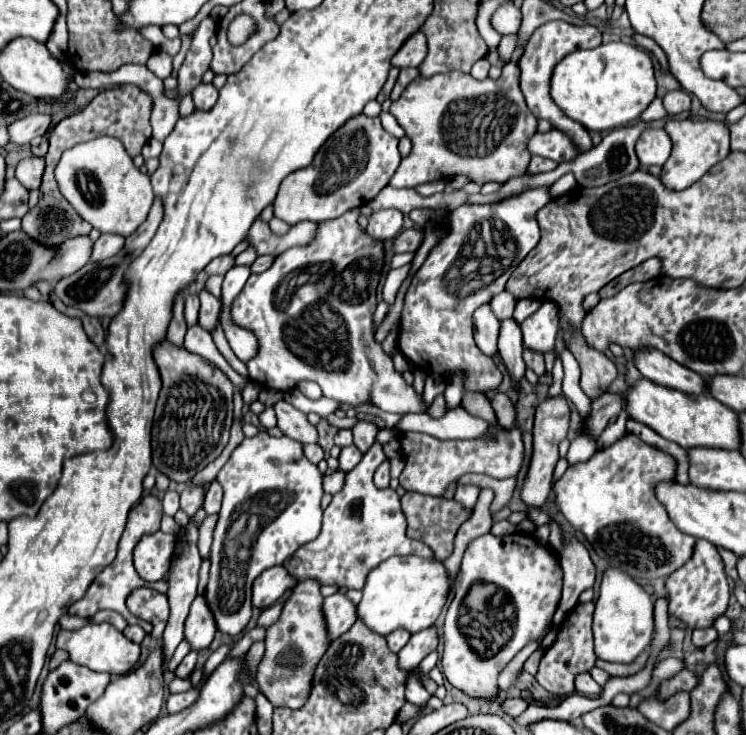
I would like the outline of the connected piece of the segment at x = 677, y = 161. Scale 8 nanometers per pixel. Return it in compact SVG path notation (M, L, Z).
M668 119L664 123L666 133L672 139L672 153L662 165L660 181L672 191L682 191L696 183L714 163L722 161L730 153L730 131L720 121L692 121L692 119Z

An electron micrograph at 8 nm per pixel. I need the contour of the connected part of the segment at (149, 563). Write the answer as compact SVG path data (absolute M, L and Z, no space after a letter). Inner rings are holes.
M154 533L146 535L134 551L134 565L142 579L148 583L162 581L168 575L172 553L174 553L174 535Z

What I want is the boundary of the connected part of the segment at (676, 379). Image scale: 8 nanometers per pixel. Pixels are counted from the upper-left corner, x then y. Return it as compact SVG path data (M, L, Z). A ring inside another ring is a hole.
M642 347L640 351L634 351L634 365L642 373L642 377L658 385L666 385L670 389L678 389L678 391L694 393L694 395L708 393L704 377L672 361L670 357L662 355L660 351L652 347Z

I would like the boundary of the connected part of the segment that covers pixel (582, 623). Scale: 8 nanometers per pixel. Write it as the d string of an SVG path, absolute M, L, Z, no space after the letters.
M594 601L588 603L578 603L568 615L566 619L560 623L558 627L558 637L554 641L554 645L550 645L544 651L544 657L540 661L540 669L536 675L536 681L550 691L552 695L564 697L574 693L574 679L578 673L590 671L596 663L596 655L594 655L594 639L592 639L592 613L594 613Z

